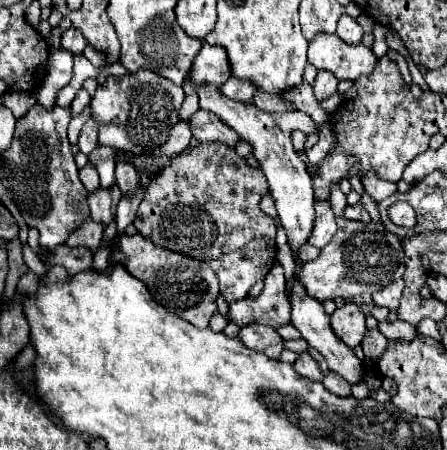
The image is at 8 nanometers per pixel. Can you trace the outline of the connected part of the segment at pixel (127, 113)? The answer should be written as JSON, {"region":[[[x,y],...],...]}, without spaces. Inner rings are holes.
{"region":[[[138,70],[124,76],[108,76],[108,80],[98,86],[92,98],[92,118],[100,124],[100,146],[110,146],[114,150],[132,154],[142,154],[162,146],[168,140],[170,128],[178,122],[182,102],[182,86],[168,82],[150,70]]]}

